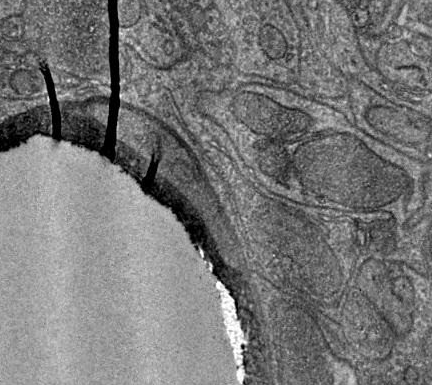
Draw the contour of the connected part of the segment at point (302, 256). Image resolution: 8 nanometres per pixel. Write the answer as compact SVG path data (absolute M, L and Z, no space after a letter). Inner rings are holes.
M132 51L131 86L112 88L98 81L81 79L74 87L46 95L48 99L70 102L92 95L113 96L133 103L133 106L170 127L195 154L202 174L217 196L242 247L247 269L292 296L333 305L345 292L359 256L359 246L366 245L369 233L374 237L382 233L382 229L375 226L385 224L387 219L392 219L392 214L385 211L351 213L312 207L269 191L245 164L224 128L197 107L202 92L223 91L234 71L232 64L207 69L188 57L169 68L156 68ZM360 228L367 231L357 238Z

